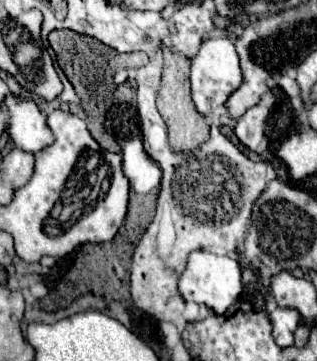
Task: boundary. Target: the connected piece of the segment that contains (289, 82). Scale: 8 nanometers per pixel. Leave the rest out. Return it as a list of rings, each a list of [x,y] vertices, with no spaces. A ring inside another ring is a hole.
[[[281,77],[281,81],[279,81],[279,87],[291,97],[291,99],[297,99],[299,95],[301,95],[301,91],[299,91],[299,85],[297,85],[297,81],[295,79],[291,79],[291,77]]]

